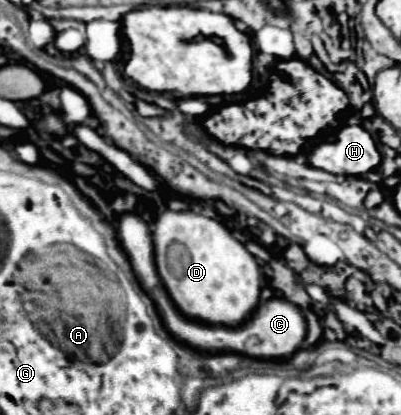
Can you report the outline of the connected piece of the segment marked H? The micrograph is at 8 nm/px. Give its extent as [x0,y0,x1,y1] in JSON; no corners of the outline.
[306,125,382,175]

